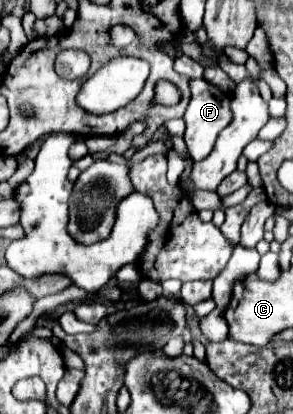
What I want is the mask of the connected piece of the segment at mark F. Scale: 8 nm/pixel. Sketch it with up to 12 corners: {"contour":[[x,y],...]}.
{"contour":[[191,81],[183,119],[193,161],[211,153],[233,119],[231,97]]}

